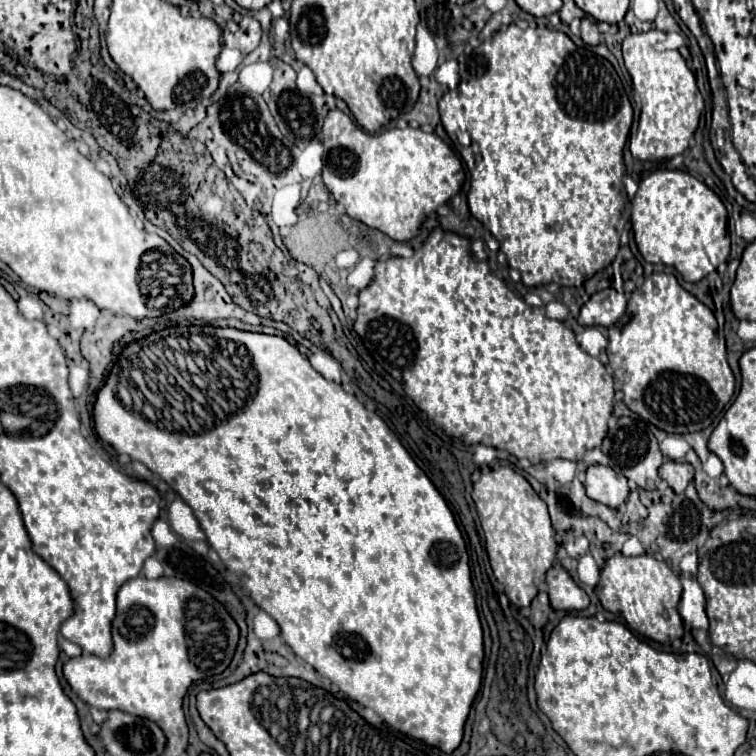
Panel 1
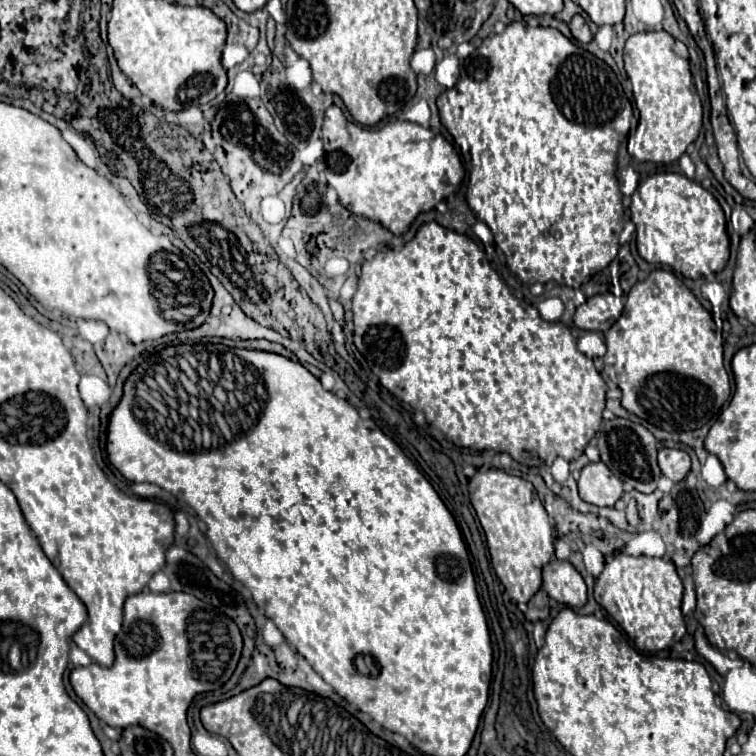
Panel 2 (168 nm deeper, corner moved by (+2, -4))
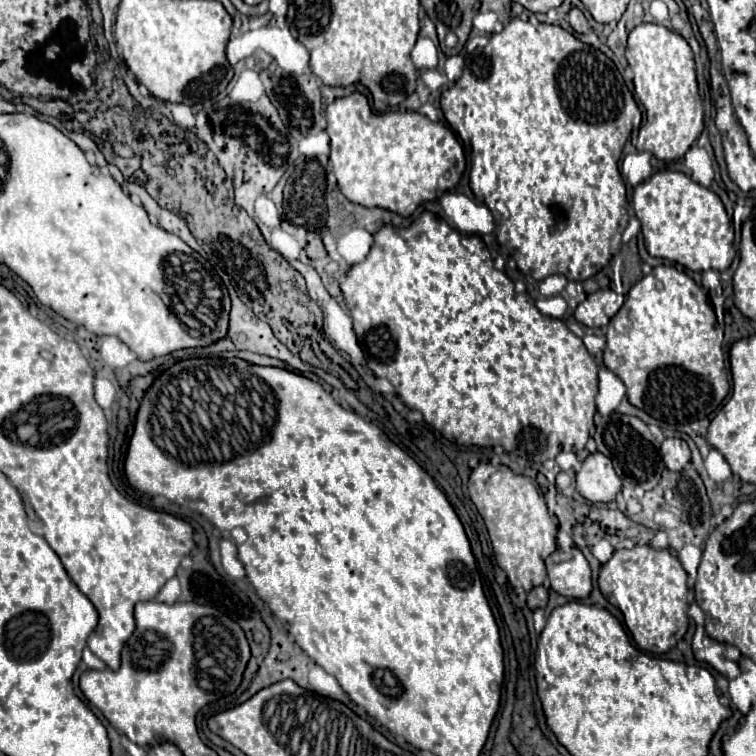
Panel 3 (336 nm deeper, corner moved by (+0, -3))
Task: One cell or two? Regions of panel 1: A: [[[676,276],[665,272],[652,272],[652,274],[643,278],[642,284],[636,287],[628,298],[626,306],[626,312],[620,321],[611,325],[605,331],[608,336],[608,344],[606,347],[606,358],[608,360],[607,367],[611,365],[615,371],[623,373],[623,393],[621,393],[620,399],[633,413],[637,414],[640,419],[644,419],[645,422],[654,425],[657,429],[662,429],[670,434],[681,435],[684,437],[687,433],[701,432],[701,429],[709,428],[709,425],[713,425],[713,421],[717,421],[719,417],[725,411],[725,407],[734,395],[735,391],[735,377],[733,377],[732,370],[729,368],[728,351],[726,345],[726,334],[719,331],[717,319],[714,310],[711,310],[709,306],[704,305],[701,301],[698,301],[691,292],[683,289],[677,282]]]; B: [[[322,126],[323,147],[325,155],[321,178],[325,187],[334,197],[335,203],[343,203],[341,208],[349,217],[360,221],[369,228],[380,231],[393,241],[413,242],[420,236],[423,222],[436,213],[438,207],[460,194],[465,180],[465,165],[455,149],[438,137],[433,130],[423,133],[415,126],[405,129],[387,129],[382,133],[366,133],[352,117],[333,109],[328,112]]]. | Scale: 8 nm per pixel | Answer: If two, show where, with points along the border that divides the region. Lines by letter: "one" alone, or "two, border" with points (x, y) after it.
A: one
B: one

